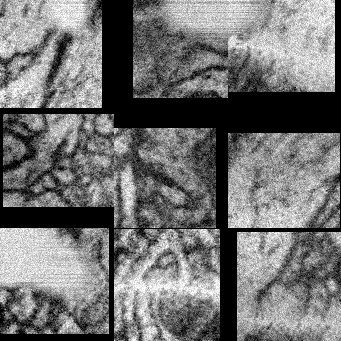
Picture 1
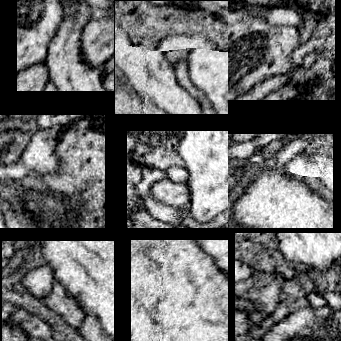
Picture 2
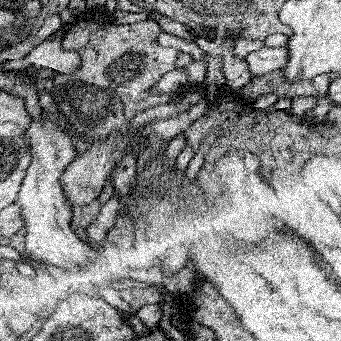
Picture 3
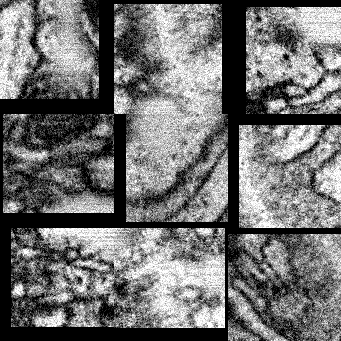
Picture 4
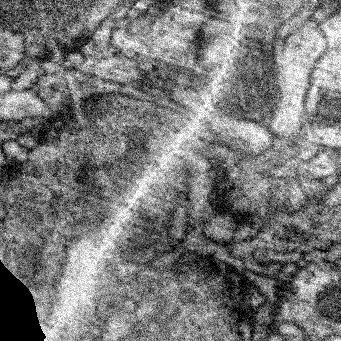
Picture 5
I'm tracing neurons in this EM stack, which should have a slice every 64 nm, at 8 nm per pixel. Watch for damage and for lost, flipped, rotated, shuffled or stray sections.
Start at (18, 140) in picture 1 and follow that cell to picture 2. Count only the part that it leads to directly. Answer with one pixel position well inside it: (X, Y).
(101, 39)

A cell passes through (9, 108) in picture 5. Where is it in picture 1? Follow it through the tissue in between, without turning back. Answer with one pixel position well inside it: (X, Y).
(25, 302)

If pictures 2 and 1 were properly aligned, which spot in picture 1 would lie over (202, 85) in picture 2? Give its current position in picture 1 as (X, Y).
(30, 32)

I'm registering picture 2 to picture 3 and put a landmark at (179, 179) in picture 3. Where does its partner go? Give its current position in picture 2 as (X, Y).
(290, 189)

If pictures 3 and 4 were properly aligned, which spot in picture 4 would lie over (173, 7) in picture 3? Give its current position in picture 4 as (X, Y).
(334, 106)

